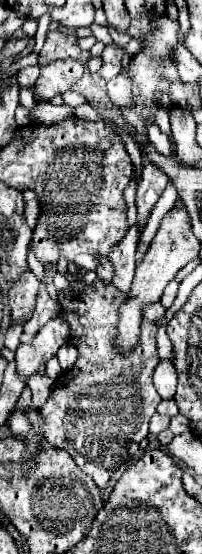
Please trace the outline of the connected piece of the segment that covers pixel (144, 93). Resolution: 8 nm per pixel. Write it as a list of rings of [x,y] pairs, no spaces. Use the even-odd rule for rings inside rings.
[[[159,16],[153,20],[157,24],[157,30],[151,32],[151,36],[145,36],[145,50],[137,56],[133,56],[131,64],[129,64],[129,70],[131,70],[131,82],[133,82],[133,98],[135,98],[135,108],[133,110],[127,110],[127,108],[121,108],[121,112],[125,114],[127,122],[133,124],[137,128],[139,134],[145,136],[145,122],[153,122],[153,114],[157,112],[157,102],[167,110],[171,112],[175,106],[173,102],[169,100],[169,86],[171,82],[177,82],[179,76],[177,76],[177,66],[175,62],[171,60],[169,52],[177,46],[177,32],[179,32],[179,22],[175,20],[169,20],[167,16]]]

